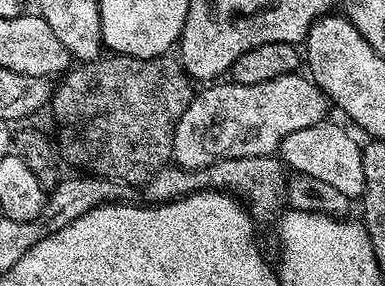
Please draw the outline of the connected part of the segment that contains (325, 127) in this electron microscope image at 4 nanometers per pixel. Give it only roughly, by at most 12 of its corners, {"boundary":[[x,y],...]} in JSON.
{"boundary":[[326,120],[291,132],[279,157],[357,200],[362,143]]}

